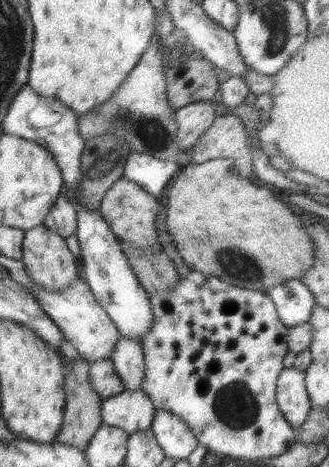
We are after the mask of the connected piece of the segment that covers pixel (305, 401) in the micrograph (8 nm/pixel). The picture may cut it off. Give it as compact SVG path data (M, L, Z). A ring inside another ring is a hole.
M291 366L279 374L276 383L276 402L285 419L296 430L304 424L312 408L304 377L304 371Z

